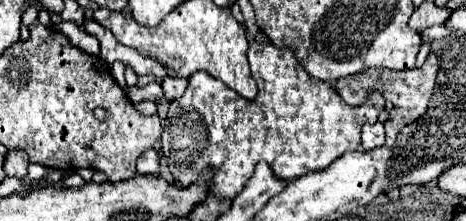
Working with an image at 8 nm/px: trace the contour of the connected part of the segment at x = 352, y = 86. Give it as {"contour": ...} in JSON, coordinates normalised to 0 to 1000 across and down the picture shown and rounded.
{"contour":[[[921,244],[912,290],[903,308],[886,308],[886,317],[861,317],[861,326],[848,326],[848,317],[830,317],[830,308],[792,308],[766,344],[745,344],[740,362],[723,362],[719,371],[719,398],[727,416],[727,434],[753,471],[753,480],[775,480],[800,416],[818,416],[826,452],[843,462],[843,507],[835,525],[835,543],[826,552],[826,588],[830,588],[830,643],[826,661],[830,670],[843,670],[848,661],[848,624],[852,606],[861,597],[865,570],[873,561],[886,561],[891,543],[899,543],[912,507],[916,507],[916,471],[921,471],[921,443],[929,425],[929,380],[933,380],[933,344],[938,344],[938,317],[942,317],[942,281],[938,281],[938,253],[933,244]]]}

